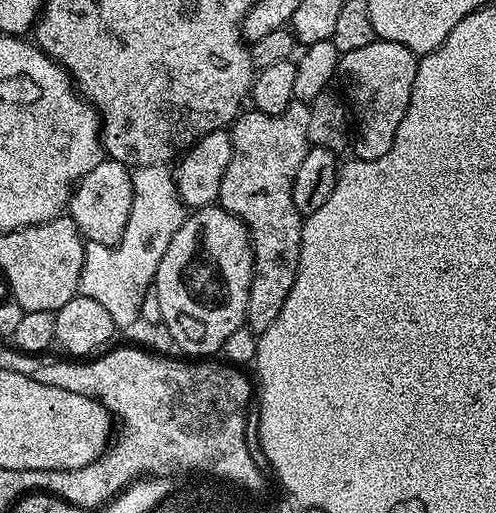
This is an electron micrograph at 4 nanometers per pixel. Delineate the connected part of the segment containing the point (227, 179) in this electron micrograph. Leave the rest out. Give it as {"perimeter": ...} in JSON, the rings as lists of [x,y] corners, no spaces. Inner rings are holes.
{"perimeter":[[[295,101],[287,109],[283,109],[283,113],[263,113],[256,109],[242,110],[231,124],[233,152],[231,161],[227,161],[227,173],[223,173],[219,189],[219,206],[224,211],[230,211],[249,231],[249,240],[253,246],[253,276],[247,297],[245,323],[254,333],[271,329],[275,317],[279,317],[279,312],[283,310],[287,293],[291,293],[291,285],[295,285],[299,269],[303,216],[295,209],[293,186],[295,173],[299,173],[299,165],[303,165],[303,157],[311,146],[307,137],[308,116],[309,104]]]}

